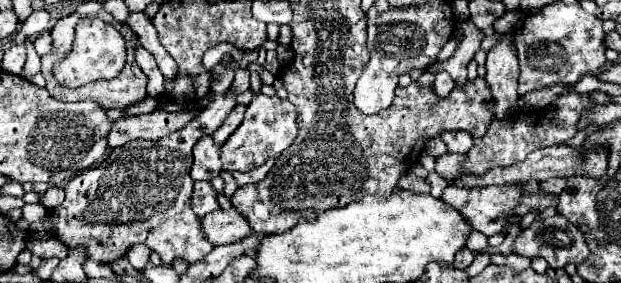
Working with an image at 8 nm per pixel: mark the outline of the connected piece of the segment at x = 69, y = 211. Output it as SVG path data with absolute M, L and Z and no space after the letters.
M215 94L211 100L211 106L201 110L187 126L181 130L175 130L173 134L159 138L159 140L133 140L125 146L113 148L107 160L103 160L99 166L89 168L69 180L65 184L65 200L61 206L53 212L55 236L59 242L63 242L67 248L85 248L91 260L97 260L101 264L111 264L117 258L125 256L125 252L133 244L145 244L149 250L157 252L163 264L173 264L175 258L183 258L189 264L199 262L205 258L213 246L205 242L199 220L191 210L191 192L193 192L193 180L189 176L191 170L191 150L195 142L201 136L211 136L223 120L229 116L229 112L235 108L235 94Z

